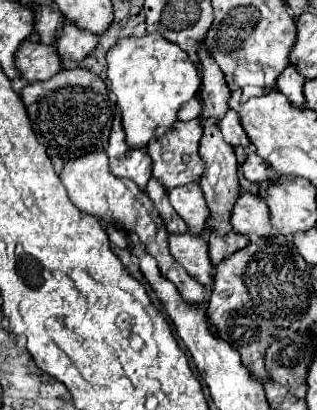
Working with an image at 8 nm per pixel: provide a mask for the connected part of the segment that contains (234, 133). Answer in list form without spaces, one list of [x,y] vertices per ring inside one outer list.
[[[229,110],[227,116],[219,122],[219,128],[221,128],[221,134],[227,144],[243,146],[243,148],[249,146],[249,138],[245,136],[245,130],[241,128],[241,116],[237,116],[237,112]]]

